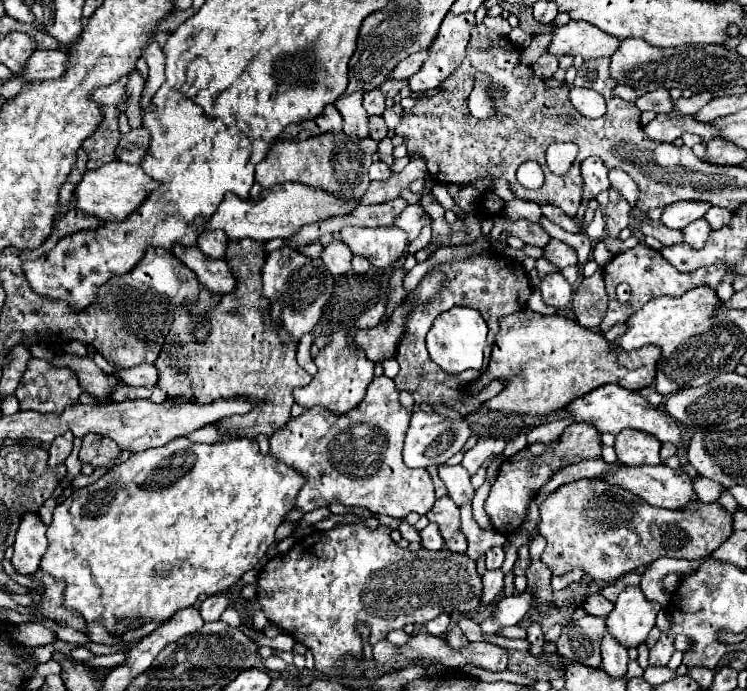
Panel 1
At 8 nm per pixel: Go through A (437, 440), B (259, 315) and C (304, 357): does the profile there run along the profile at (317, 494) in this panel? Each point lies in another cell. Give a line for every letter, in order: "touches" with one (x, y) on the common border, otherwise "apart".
A: touches (402, 447)
B: touches (281, 428)
C: apart

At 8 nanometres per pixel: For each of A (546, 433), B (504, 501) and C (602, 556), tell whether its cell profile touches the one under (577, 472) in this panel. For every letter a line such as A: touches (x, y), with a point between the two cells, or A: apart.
A: apart
B: touches (563, 469)
C: touches (566, 484)

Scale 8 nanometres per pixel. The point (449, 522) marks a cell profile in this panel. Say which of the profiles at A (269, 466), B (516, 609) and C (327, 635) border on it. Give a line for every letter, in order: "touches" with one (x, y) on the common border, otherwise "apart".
A: apart
B: apart
C: touches (454, 551)

